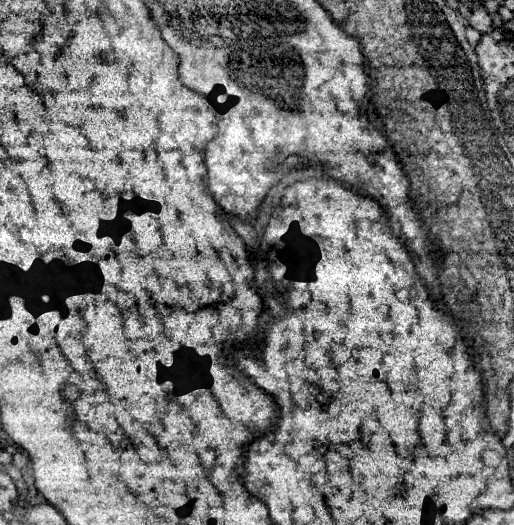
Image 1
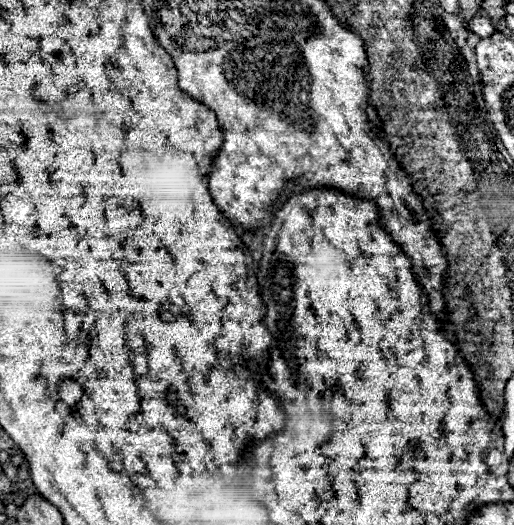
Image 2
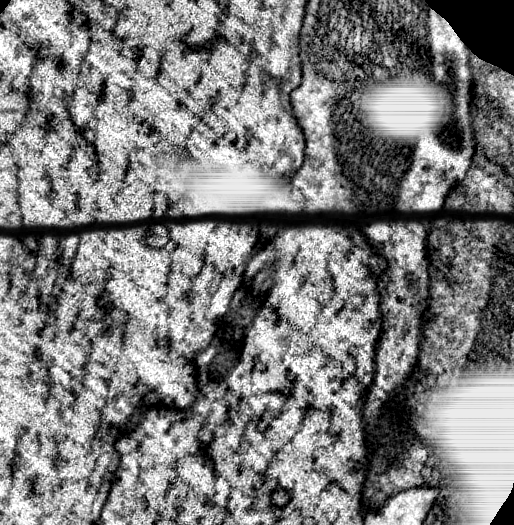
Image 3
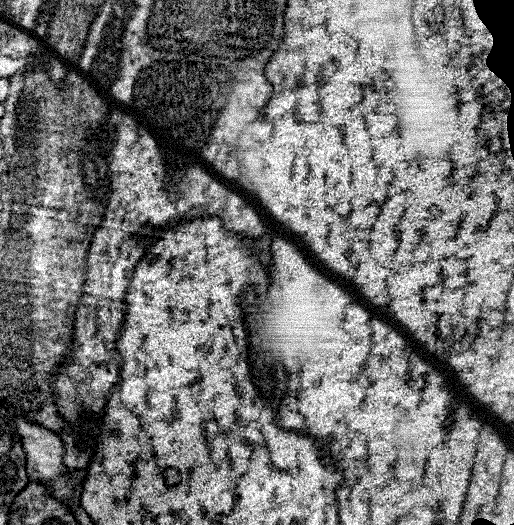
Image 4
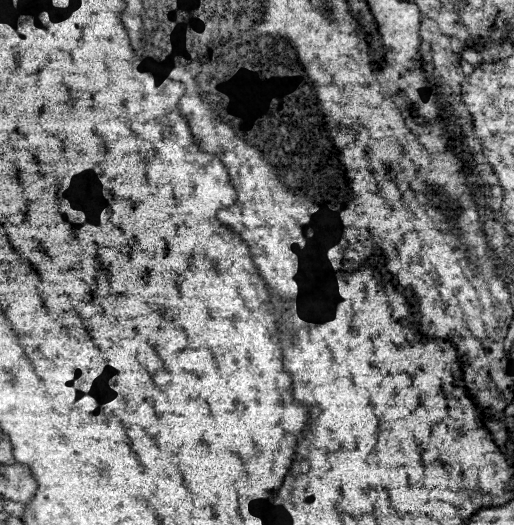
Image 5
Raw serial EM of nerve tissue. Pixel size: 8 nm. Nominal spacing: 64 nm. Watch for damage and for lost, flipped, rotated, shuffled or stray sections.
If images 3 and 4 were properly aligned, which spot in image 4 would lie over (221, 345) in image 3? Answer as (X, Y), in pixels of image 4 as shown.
(271, 357)

